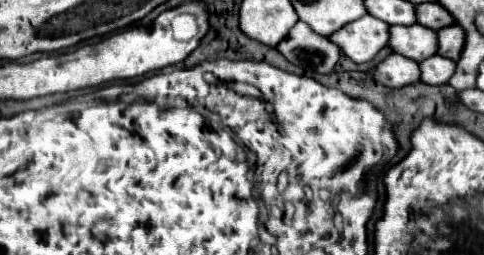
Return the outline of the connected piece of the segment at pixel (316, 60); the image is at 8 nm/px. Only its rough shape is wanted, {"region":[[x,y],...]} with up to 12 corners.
{"region":[[301,20],[277,50],[289,62],[331,74],[341,48]]}

